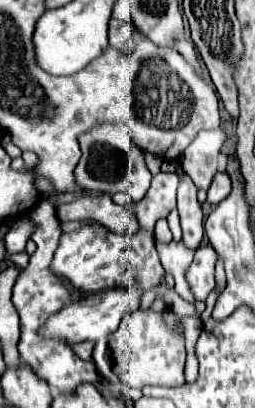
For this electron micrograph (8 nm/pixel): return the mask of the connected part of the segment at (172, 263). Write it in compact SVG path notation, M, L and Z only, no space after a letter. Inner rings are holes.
M157 242L157 252L163 268L167 268L167 272L171 272L175 278L177 294L185 300L193 300L193 292L185 282L185 266L189 266L189 262L193 260L193 250L185 248L183 242L171 242L171 244Z

